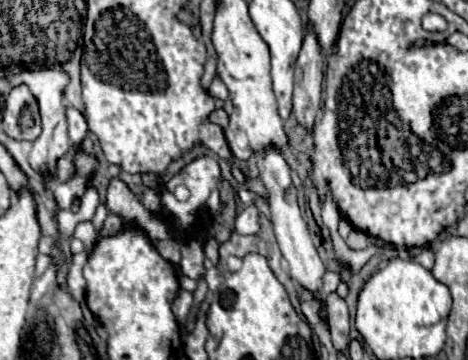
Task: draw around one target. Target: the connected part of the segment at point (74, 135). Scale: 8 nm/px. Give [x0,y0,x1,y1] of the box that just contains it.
[67,108,87,146]

